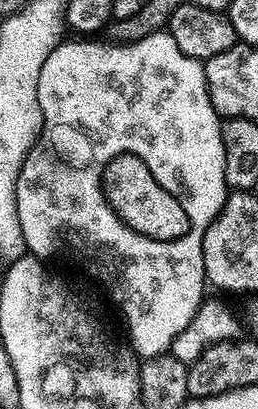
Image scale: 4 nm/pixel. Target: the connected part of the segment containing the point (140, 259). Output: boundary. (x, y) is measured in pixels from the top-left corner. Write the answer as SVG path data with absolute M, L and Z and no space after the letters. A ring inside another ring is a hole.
M168 30L156 31L147 37L143 37L134 43L89 43L93 41L81 41L85 43L69 43L62 41L43 61L43 69L39 69L39 109L43 113L43 125L41 135L37 138L35 146L29 150L23 161L23 169L17 178L17 212L19 213L19 225L23 229L23 237L28 254L38 257L49 257L52 251L61 251L65 246L74 247L85 259L90 259L89 271L102 283L109 287L109 295L117 302L119 310L125 314L125 323L129 326L129 339L134 352L142 360L150 359L155 355L162 355L172 348L175 337L187 327L191 317L201 308L203 296L201 293L207 288L205 266L203 265L203 237L211 225L211 221L217 216L219 209L225 204L227 188L225 186L225 154L223 153L223 137L221 136L222 116L213 108L213 102L209 96L209 86L205 80L205 65L202 60L195 57L187 57L179 45L175 45L175 37L171 37ZM116 155L137 155L145 162L147 169L151 169L151 177L183 205L183 213L187 213L189 228L183 237L171 241L152 242L142 236L133 234L130 227L125 226L122 219L113 212L106 195L101 191L101 174L107 165L107 161Z

